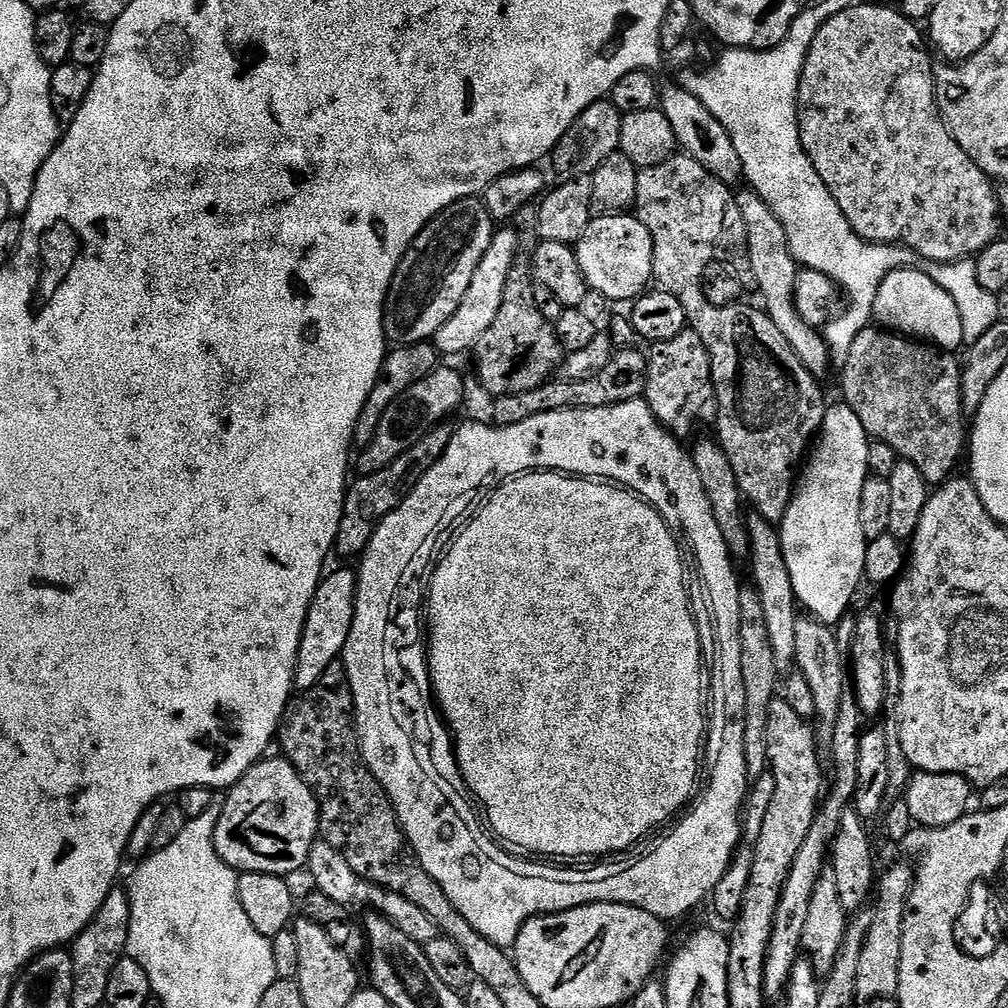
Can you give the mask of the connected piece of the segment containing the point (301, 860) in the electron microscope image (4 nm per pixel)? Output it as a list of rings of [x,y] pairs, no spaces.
[[[261,759],[259,764],[247,772],[239,782],[227,789],[225,800],[222,800],[218,826],[214,834],[214,846],[222,858],[237,873],[257,872],[270,876],[291,877],[291,872],[296,872],[305,867],[312,845],[318,839],[320,831],[320,804],[316,795],[306,786],[306,782],[288,760]]]

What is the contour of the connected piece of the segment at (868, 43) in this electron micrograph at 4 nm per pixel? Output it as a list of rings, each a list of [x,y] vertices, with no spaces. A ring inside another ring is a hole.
[[[853,3],[852,7],[842,10],[842,14],[834,14],[818,34],[814,34],[814,42],[806,54],[804,69],[800,75],[800,89],[796,95],[796,120],[800,124],[800,141],[804,153],[810,158],[818,178],[830,190],[834,202],[842,210],[846,222],[852,231],[858,233],[863,240],[871,244],[899,244],[902,248],[909,248],[924,262],[934,264],[953,264],[956,260],[966,260],[979,256],[986,246],[1001,239],[1000,201],[995,192],[993,181],[981,170],[977,164],[958,146],[948,132],[948,125],[940,114],[940,105],[936,99],[937,81],[932,81],[932,64],[928,61],[929,49],[926,47],[926,36],[920,32],[913,21],[905,18],[895,7],[883,8],[880,4]]]

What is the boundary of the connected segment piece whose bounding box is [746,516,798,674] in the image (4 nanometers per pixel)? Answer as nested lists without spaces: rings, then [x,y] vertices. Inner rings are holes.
[[[752,516],[746,522],[748,538],[751,541],[748,562],[752,568],[752,586],[759,596],[762,614],[765,615],[766,631],[770,646],[774,648],[774,660],[777,673],[784,674],[795,667],[794,641],[797,634],[798,605],[793,592],[793,583],[786,570],[784,555],[781,554],[779,531],[768,521]]]

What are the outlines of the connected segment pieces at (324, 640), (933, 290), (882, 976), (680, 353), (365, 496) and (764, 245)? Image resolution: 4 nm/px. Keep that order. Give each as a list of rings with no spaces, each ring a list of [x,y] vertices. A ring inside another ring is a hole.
[[[340,566],[337,572],[329,571],[321,579],[318,590],[308,607],[304,633],[300,639],[300,649],[296,659],[297,689],[303,690],[314,686],[326,670],[326,666],[337,663],[344,655],[346,638],[350,638],[350,626],[354,622],[356,605],[356,572],[351,567]]]
[[[912,266],[900,268],[898,271],[890,273],[882,282],[882,286],[878,286],[878,294],[874,298],[874,310],[872,311],[875,323],[881,329],[893,334],[899,334],[917,342],[927,342],[943,351],[955,353],[956,347],[964,344],[964,339],[962,338],[960,316],[952,305],[952,299],[937,284],[932,283],[923,271],[915,272],[914,269],[915,267]]]
[[[896,864],[883,872],[884,870],[879,873],[878,883],[874,888],[876,908],[871,909],[870,934],[866,934],[866,942],[858,958],[856,999],[860,1002],[892,998],[898,990],[898,974],[902,962],[902,926],[904,912],[908,909],[908,895],[912,892],[914,872],[904,864]]]
[[[686,330],[670,342],[653,344],[647,349],[646,382],[642,399],[656,415],[656,421],[673,436],[683,438],[699,424],[711,425],[716,418],[716,391],[712,381],[710,358],[702,338],[694,331]]]
[[[448,426],[433,428],[418,443],[410,446],[410,450],[406,450],[406,454],[402,454],[402,458],[390,462],[390,466],[369,476],[357,475],[349,483],[348,491],[344,494],[342,522],[338,526],[338,538],[334,549],[335,555],[337,557],[340,555],[344,559],[341,561],[352,562],[363,556],[370,538],[374,538],[374,530],[378,530],[381,522],[408,497],[410,490],[414,490],[414,486],[418,486],[418,482],[424,477],[426,470],[430,470],[430,466],[434,466],[434,462],[438,462],[438,458],[442,458],[442,454],[446,454],[446,446],[450,442],[452,434],[453,429]]]
[[[751,190],[737,191],[735,193],[736,205],[742,216],[742,226],[746,230],[746,242],[748,243],[747,271],[752,271],[752,280],[764,299],[763,311],[778,326],[782,338],[794,350],[794,354],[802,362],[802,366],[811,376],[823,378],[828,372],[828,360],[830,361],[830,349],[817,329],[812,328],[796,310],[796,302],[793,300],[796,289],[796,274],[798,265],[790,254],[790,246],[786,238],[786,230],[778,218],[774,218],[774,210],[762,202],[757,192]]]

